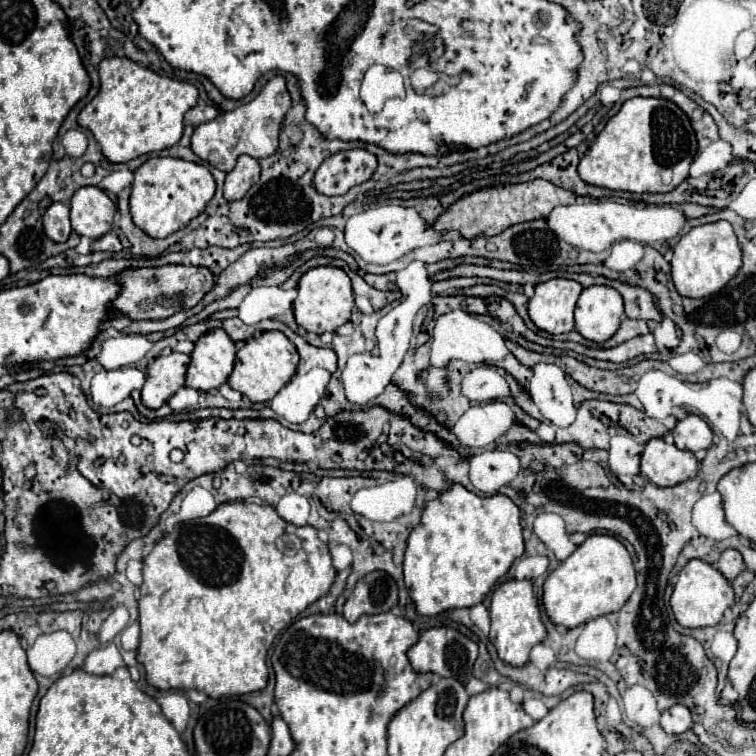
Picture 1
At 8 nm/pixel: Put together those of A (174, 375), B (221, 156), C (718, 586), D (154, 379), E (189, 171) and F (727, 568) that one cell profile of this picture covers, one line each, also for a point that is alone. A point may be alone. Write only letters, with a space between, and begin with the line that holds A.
A D
B
C
E
F

